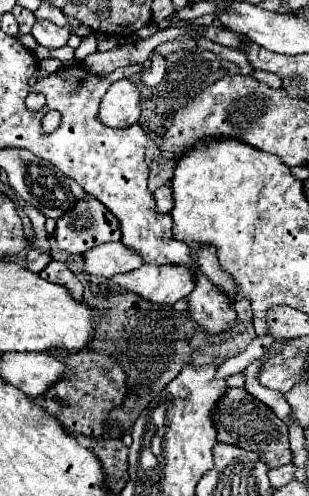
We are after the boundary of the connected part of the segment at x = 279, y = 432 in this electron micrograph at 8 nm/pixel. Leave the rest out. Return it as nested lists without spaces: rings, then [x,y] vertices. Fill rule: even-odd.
[[[229,388],[225,398],[217,404],[213,412],[213,422],[217,426],[217,440],[237,444],[245,450],[253,450],[261,456],[261,460],[269,468],[285,466],[293,460],[291,448],[289,448],[289,432],[285,422],[281,422],[269,406],[265,406],[261,400],[245,392],[243,388]]]

